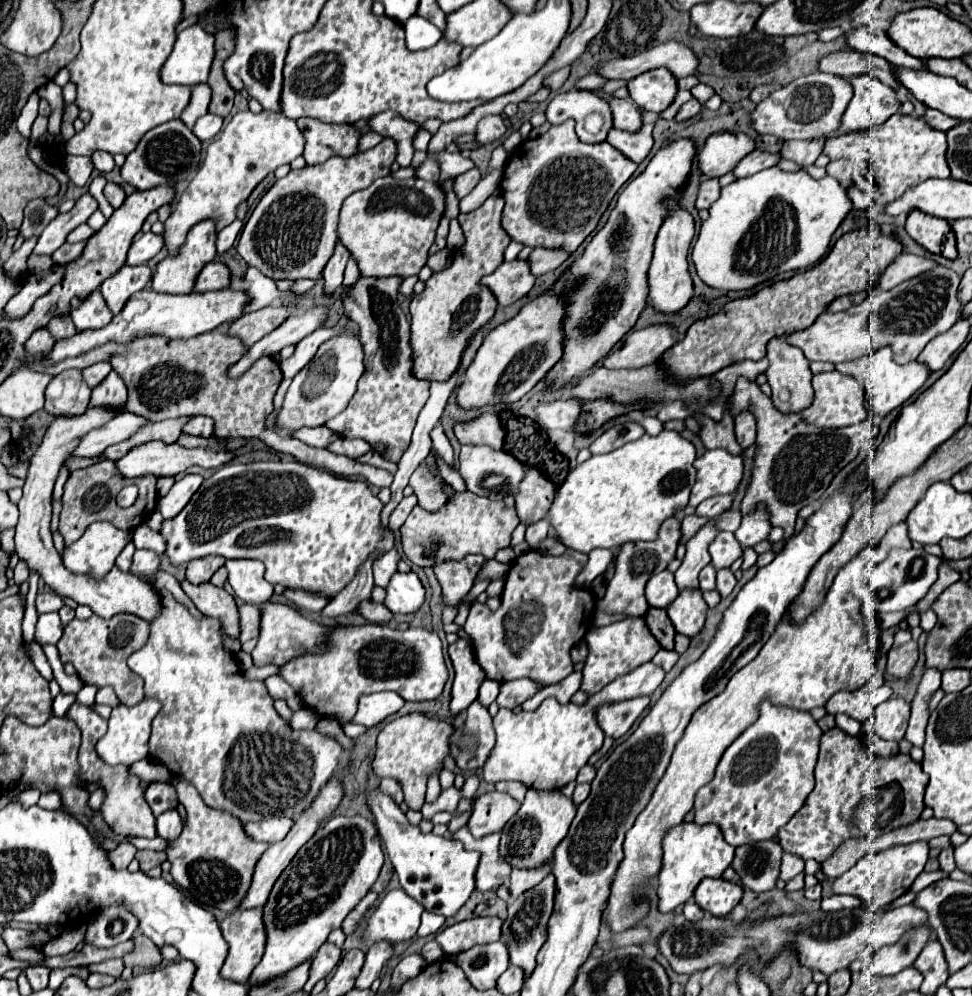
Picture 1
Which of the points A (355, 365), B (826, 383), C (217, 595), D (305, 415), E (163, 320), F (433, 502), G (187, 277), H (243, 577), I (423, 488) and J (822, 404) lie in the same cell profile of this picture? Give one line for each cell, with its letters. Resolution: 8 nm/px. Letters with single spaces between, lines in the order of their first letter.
A D
B J
C
E
F I
G
H

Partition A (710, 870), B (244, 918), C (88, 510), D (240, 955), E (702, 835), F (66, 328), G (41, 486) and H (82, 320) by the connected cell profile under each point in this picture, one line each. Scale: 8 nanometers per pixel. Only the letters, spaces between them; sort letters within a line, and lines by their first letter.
A E
B D
C
F
G
H

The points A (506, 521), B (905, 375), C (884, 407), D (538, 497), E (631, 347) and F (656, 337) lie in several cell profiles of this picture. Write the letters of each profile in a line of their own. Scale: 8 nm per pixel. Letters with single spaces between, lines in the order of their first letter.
A
B C
D
E F

